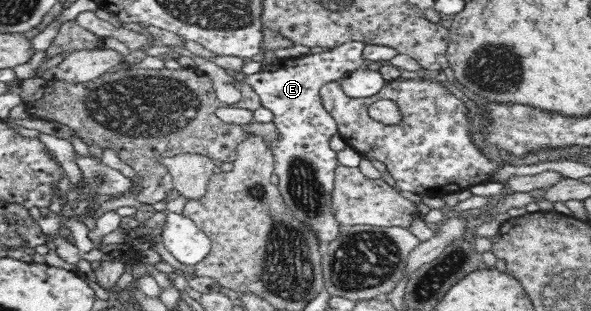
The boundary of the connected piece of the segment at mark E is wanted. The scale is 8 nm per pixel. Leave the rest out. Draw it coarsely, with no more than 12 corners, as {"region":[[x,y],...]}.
{"region":[[361,41],[275,61],[246,80],[281,133],[280,194],[322,248],[338,125],[320,89],[361,70]]}

